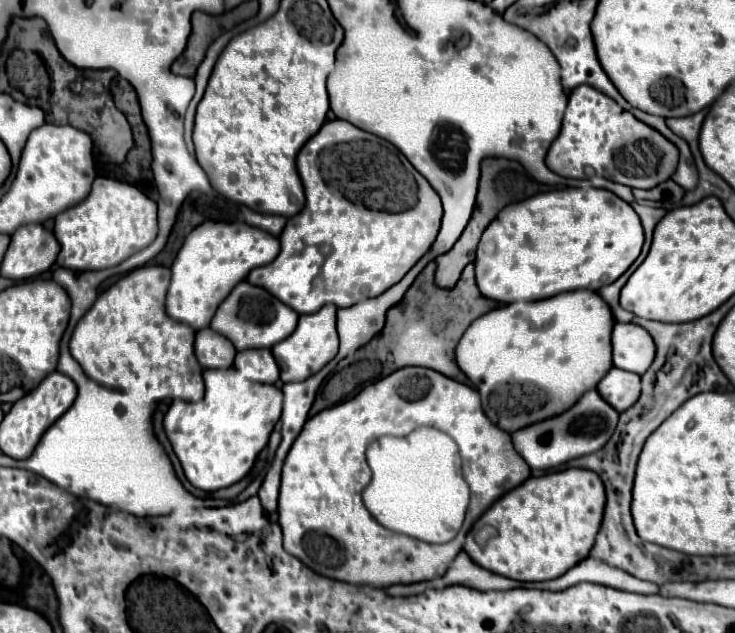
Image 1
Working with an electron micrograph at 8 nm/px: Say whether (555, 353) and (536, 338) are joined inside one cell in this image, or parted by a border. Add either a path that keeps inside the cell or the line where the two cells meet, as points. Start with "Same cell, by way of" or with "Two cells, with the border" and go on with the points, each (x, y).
Same cell, by way of (551, 342)

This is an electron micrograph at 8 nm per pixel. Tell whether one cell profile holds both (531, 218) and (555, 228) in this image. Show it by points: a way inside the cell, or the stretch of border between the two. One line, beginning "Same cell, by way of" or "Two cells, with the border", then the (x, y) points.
Same cell, by way of (529, 221), (536, 231)

